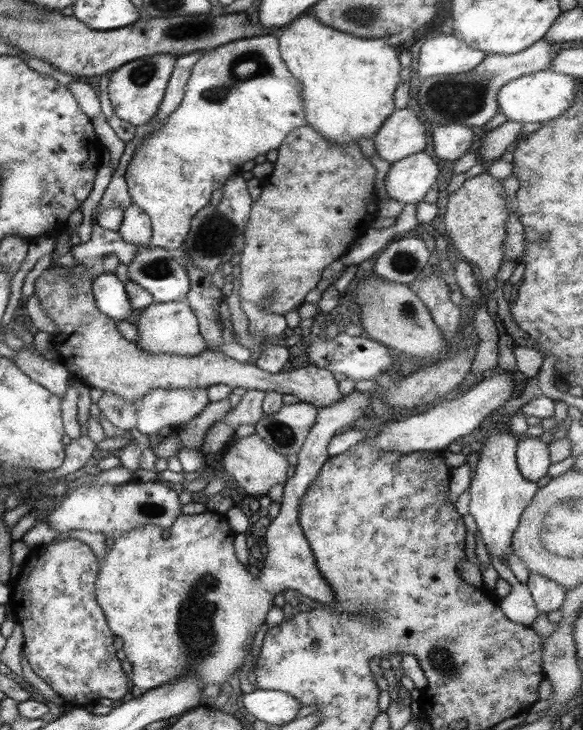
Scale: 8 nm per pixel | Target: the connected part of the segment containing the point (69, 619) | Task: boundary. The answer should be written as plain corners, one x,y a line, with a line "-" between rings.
77,539
42,545
31,550
12,586
10,610
16,622
23,626
24,648
22,654
32,670
38,674
65,703
76,707
94,706
100,698
120,703
126,700
130,688
128,676
114,650
114,634
108,628
103,608
98,604
96,581
99,577
98,558
88,545

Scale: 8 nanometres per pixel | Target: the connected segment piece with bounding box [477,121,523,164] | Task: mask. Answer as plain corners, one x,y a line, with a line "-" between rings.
506,121
486,132
482,138
480,150
477,151
479,157
482,158
482,162
493,164
500,160
500,157
506,152
506,148
520,138
522,127
522,122

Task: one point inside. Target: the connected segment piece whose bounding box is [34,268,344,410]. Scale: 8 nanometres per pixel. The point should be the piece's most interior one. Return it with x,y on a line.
91,348

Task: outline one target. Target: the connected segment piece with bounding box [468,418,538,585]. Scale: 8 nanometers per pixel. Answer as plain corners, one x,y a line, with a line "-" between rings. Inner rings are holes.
495,419
495,423
490,424
490,432
487,433
486,438
481,448
477,465
473,469
472,484
470,490
468,490
472,497
469,504
469,513
475,518
477,529
480,531
480,534
482,534
482,540
485,542
488,553
492,556
497,556
502,563
508,564
516,578
522,584
526,585
530,572
520,558
515,555
511,544
515,530
518,528
520,517
524,509
532,502
534,496
536,496
538,486
536,482
528,482
528,480
525,480
518,468
517,446
519,441
514,439
514,436
512,436
511,432
507,429
505,419

